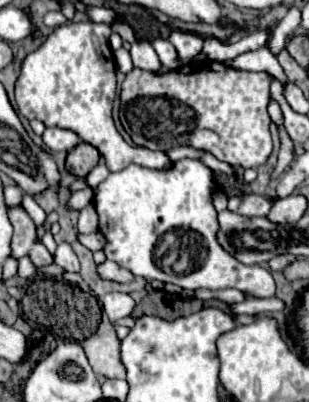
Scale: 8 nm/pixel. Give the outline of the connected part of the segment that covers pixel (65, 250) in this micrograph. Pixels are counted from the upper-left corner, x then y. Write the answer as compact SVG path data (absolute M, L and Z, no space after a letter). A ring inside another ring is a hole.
M58 244L58 250L54 254L54 262L64 268L66 272L80 272L80 262L78 256L74 254L70 244Z

